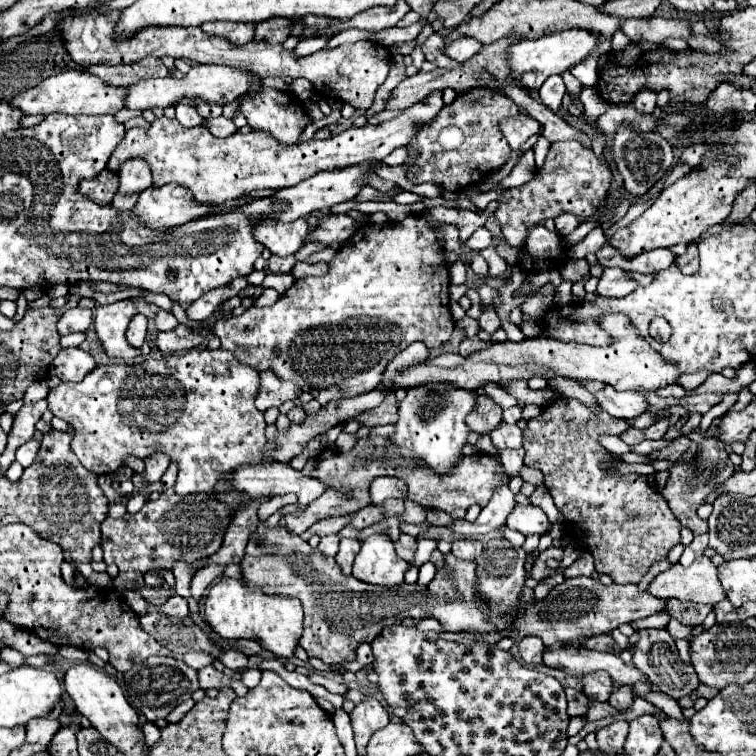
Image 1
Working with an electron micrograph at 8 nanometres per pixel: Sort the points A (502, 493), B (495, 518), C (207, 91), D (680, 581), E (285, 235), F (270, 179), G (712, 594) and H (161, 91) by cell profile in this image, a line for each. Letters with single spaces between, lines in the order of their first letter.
A B
C H
D G
E
F

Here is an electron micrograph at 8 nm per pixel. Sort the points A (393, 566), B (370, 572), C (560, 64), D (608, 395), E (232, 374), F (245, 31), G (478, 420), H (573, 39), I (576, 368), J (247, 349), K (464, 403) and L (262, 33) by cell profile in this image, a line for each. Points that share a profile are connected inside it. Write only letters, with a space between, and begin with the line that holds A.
A B
C H
D
E
F
G
I
J
K
L

